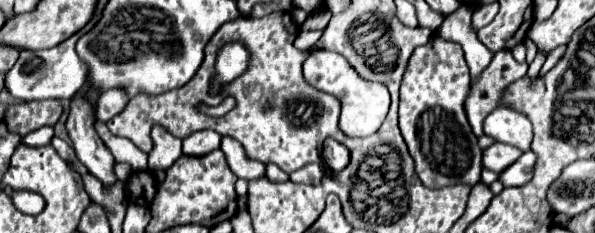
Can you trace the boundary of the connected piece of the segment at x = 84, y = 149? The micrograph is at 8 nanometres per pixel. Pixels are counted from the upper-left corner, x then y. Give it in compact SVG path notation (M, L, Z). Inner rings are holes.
M74 96L70 104L70 116L66 122L70 140L74 144L78 160L88 168L92 176L96 176L104 186L112 186L118 178L114 174L114 156L100 140L94 130L94 112L90 102L82 96Z

